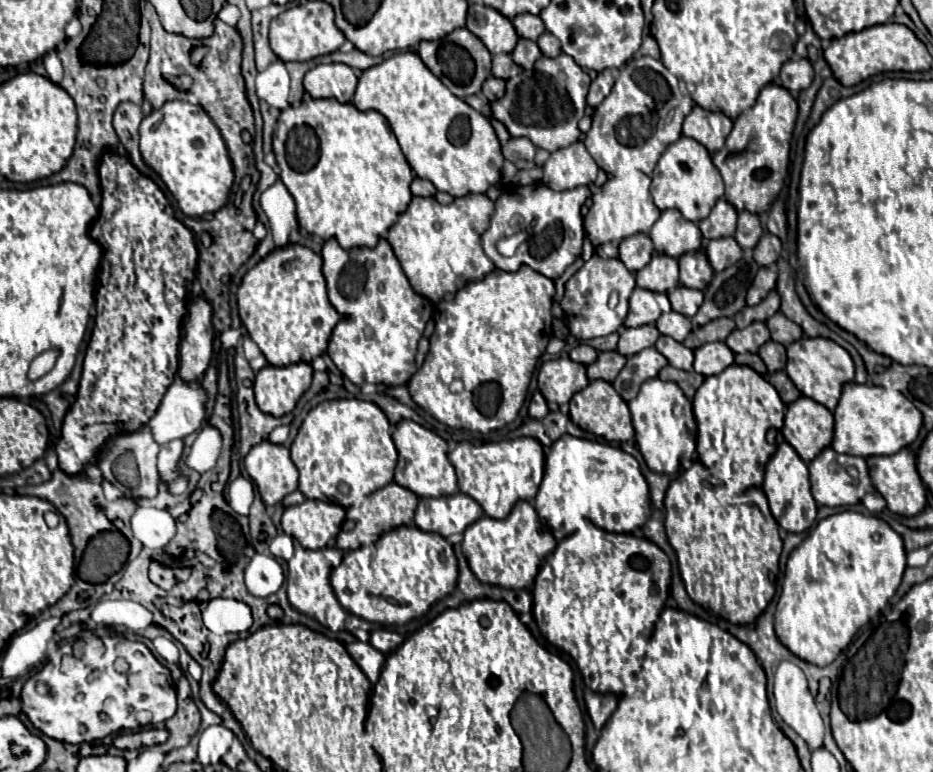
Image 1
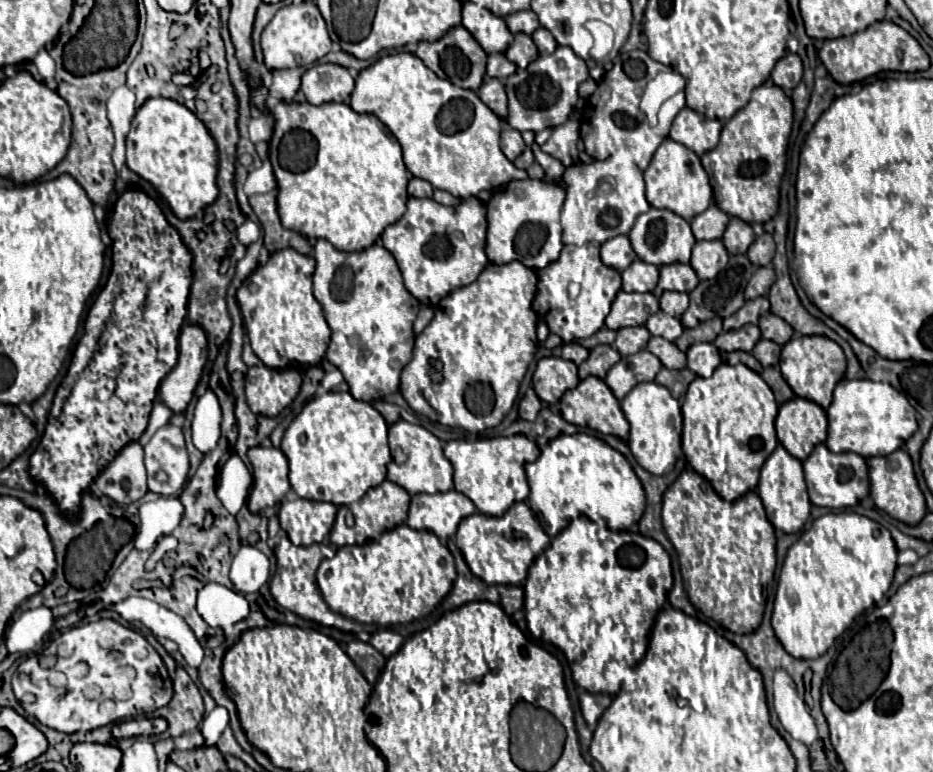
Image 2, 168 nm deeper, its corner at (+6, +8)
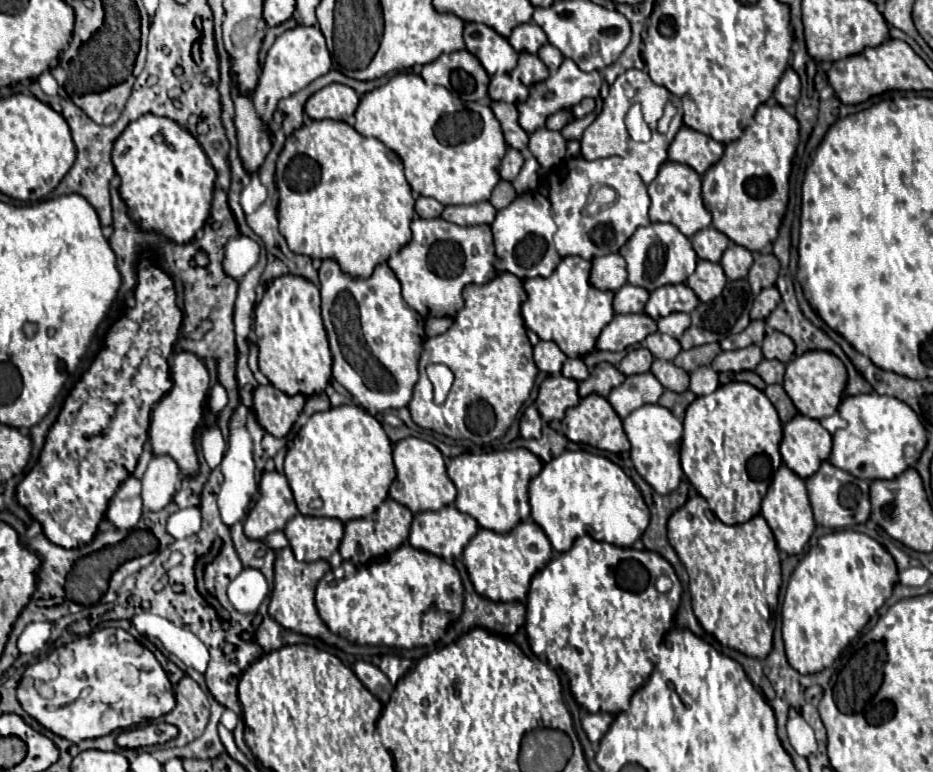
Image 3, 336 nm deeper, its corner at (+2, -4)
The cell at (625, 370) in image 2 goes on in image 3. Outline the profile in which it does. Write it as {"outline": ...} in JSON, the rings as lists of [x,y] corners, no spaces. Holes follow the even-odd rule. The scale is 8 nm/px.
{"outline":[[[645,372],[627,376],[625,382],[619,384],[619,388],[611,390],[607,400],[611,402],[615,412],[621,418],[625,418],[629,412],[633,412],[643,404],[655,404],[663,394],[663,390],[665,388],[661,386],[661,382],[651,372]]]}

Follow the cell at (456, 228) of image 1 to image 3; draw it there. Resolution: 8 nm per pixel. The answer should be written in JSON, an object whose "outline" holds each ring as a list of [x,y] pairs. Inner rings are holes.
{"outline":[[[417,216],[411,222],[411,230],[413,230],[411,242],[407,246],[403,246],[397,254],[391,254],[391,258],[387,260],[389,268],[397,274],[399,282],[403,286],[403,298],[423,318],[443,318],[443,316],[453,318],[459,312],[459,308],[463,308],[463,288],[469,284],[483,286],[495,276],[495,268],[493,268],[495,254],[493,254],[491,228],[487,224],[457,226],[443,218],[423,220]]]}

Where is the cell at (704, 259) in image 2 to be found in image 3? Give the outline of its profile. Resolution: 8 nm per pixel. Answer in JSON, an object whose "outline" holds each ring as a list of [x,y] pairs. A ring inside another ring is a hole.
{"outline":[[[697,260],[697,270],[687,278],[687,286],[693,288],[701,302],[717,298],[727,284],[727,276],[719,262]]]}

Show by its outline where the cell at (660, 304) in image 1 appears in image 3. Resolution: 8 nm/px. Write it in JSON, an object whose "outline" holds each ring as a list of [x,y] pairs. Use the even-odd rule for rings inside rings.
{"outline":[[[645,312],[615,314],[611,324],[603,328],[597,340],[597,350],[619,352],[619,350],[625,350],[627,346],[639,344],[645,336],[653,332],[657,332],[657,322]]]}

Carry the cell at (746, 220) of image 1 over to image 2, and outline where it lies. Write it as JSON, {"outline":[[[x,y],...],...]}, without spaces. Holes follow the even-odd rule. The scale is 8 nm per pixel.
{"outline":[[[731,218],[721,242],[725,244],[725,248],[731,256],[745,254],[749,250],[749,246],[755,242],[755,234],[747,222],[743,222],[739,218]]]}

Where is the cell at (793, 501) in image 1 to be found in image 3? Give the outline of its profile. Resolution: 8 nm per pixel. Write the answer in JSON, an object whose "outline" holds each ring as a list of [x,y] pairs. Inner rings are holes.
{"outline":[[[785,464],[775,472],[771,480],[771,486],[761,504],[761,516],[767,520],[769,528],[773,530],[777,548],[787,554],[799,554],[815,530],[815,520],[813,520],[809,498],[807,498],[805,480],[799,478],[795,472],[791,472]]]}

